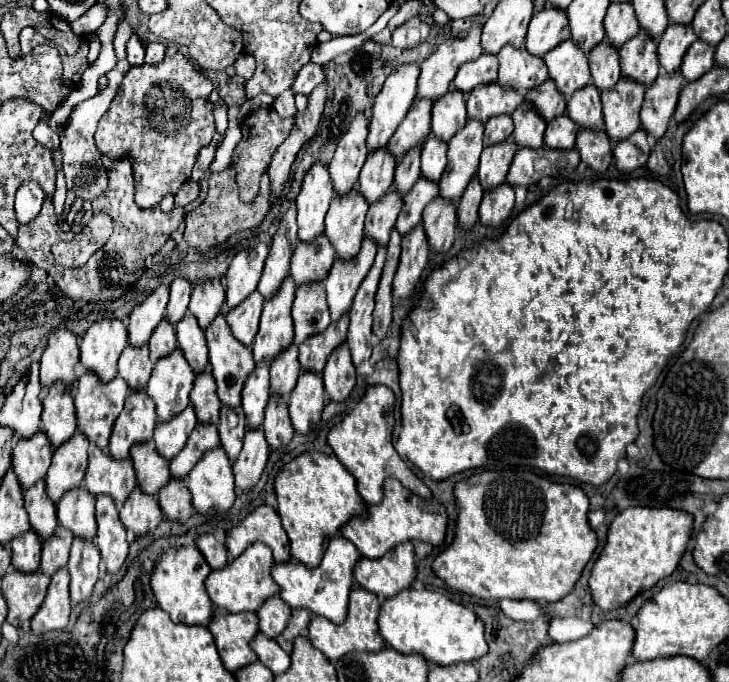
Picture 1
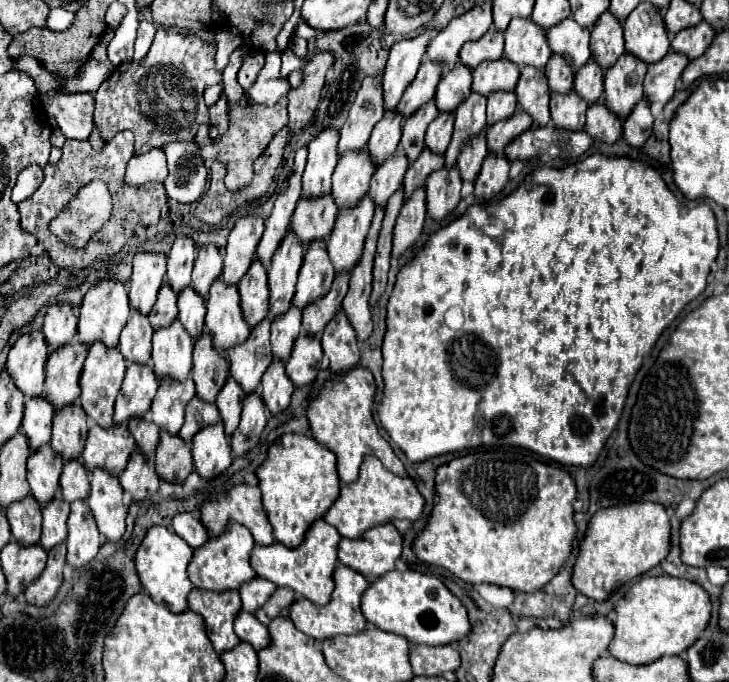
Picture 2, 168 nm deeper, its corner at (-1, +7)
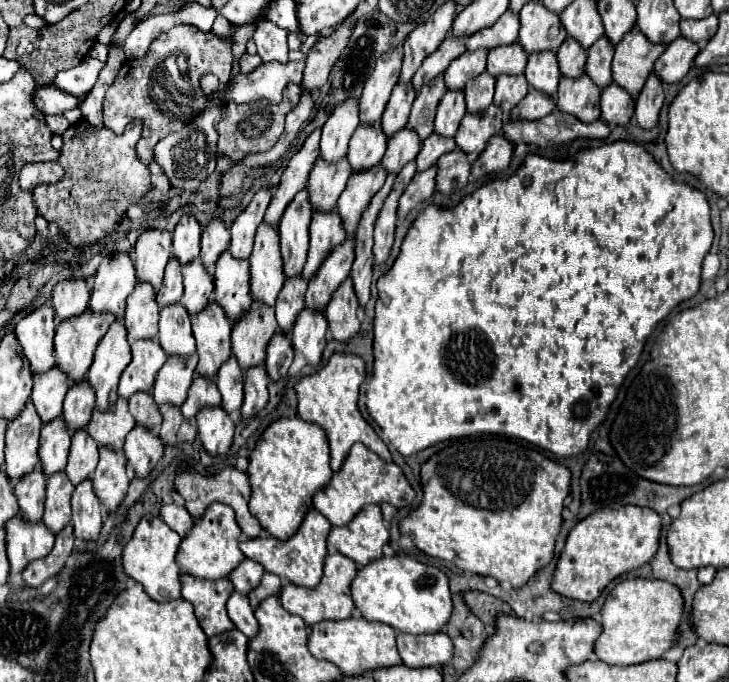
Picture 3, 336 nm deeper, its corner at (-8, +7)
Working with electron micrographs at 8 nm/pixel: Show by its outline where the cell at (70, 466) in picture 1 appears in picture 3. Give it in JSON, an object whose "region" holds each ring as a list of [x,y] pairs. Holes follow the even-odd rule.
{"region":[[[83,380],[83,384],[71,384],[63,402],[63,418],[69,430],[75,432],[79,428],[85,428],[93,408],[95,408],[95,392],[91,392],[87,380]]]}

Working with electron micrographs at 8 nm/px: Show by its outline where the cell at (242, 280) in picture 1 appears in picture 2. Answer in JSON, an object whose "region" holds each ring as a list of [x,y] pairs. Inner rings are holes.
{"region":[[[244,216],[236,222],[226,244],[226,258],[222,270],[222,280],[226,284],[236,286],[244,278],[244,274],[252,266],[252,260],[256,258],[256,244],[260,242],[262,232],[262,216]]]}

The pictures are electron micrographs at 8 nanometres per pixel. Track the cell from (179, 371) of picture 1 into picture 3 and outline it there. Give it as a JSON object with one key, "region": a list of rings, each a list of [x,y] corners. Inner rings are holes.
{"region":[[[171,304],[171,308],[161,308],[157,338],[167,354],[189,356],[195,352],[191,318],[183,304]]]}

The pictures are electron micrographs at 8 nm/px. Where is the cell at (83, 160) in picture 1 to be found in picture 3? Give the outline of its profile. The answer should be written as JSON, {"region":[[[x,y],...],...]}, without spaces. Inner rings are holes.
{"region":[[[37,86],[33,104],[43,114],[63,114],[65,110],[79,106],[79,100],[67,92],[59,92],[59,88],[55,86]]]}

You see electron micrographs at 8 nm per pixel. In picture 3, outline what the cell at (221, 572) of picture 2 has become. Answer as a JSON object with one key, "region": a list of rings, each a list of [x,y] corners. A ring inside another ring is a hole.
{"region":[[[219,502],[209,504],[207,512],[195,520],[191,532],[187,532],[187,536],[179,544],[179,552],[177,552],[179,570],[209,580],[227,578],[231,568],[237,568],[245,558],[243,552],[239,550],[239,540],[241,540],[241,530],[237,526],[235,512],[231,512],[231,508]]]}

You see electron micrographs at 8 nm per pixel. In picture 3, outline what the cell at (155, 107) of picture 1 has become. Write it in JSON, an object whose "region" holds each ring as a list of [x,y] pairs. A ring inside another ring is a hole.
{"region":[[[181,24],[159,34],[147,54],[137,60],[125,60],[115,82],[109,86],[103,102],[103,122],[115,134],[139,118],[143,122],[143,136],[137,142],[137,154],[143,164],[153,162],[155,144],[169,132],[181,130],[203,108],[207,108],[207,96],[199,88],[201,74],[215,74],[221,84],[231,78],[233,66],[233,40],[215,36],[213,32],[201,32],[197,26]]]}

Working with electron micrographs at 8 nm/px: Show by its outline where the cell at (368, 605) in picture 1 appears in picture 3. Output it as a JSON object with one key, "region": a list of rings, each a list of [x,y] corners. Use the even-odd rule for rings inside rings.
{"region":[[[327,554],[325,556],[325,566],[323,566],[323,580],[315,588],[303,588],[295,584],[285,584],[279,592],[279,602],[281,606],[291,612],[301,616],[307,624],[317,624],[321,620],[343,620],[353,614],[355,604],[351,602],[351,592],[349,584],[357,574],[357,566],[343,554]]]}

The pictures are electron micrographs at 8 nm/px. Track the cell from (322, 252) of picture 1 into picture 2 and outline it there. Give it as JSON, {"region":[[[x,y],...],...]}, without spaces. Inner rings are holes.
{"region":[[[324,196],[320,200],[300,200],[294,216],[292,230],[296,230],[298,240],[308,246],[314,240],[328,240],[336,222],[338,210],[332,202],[332,196]]]}

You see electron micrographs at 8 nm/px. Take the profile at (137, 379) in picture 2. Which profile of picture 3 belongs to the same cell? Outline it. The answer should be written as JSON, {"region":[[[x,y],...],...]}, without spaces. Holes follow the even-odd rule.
{"region":[[[135,340],[131,342],[131,352],[133,360],[119,380],[119,396],[123,398],[129,398],[135,392],[149,392],[159,368],[167,360],[167,354],[155,340]]]}

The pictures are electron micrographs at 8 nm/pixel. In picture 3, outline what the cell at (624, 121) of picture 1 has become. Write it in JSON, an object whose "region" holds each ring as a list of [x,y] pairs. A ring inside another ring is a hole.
{"region":[[[633,28],[617,46],[613,58],[613,80],[625,88],[633,98],[641,92],[647,74],[655,60],[663,54],[667,44],[651,44],[647,36]]]}

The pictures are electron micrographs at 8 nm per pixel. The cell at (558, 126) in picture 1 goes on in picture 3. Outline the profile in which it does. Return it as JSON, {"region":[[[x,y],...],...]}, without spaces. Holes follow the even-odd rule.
{"region":[[[561,76],[557,108],[567,114],[575,114],[581,122],[599,120],[599,96],[601,88],[595,88],[595,82],[589,76],[567,78]]]}

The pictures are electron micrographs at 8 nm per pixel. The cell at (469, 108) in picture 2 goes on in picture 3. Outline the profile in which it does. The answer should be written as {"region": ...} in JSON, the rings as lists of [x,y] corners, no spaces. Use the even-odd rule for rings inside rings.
{"region":[[[481,72],[471,84],[465,88],[465,100],[467,100],[467,112],[481,112],[493,102],[493,88],[495,78],[489,72]]]}

